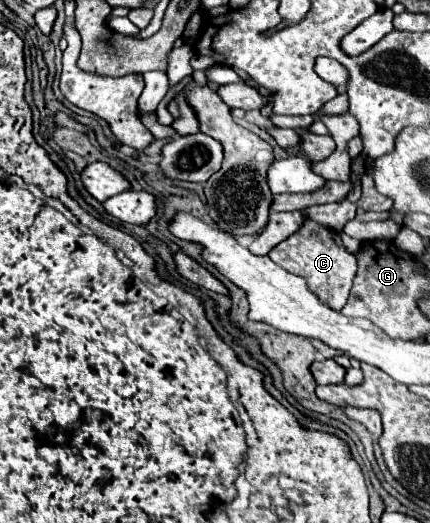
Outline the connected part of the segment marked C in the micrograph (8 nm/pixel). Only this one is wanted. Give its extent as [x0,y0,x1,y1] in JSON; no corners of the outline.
[269,220,357,312]

